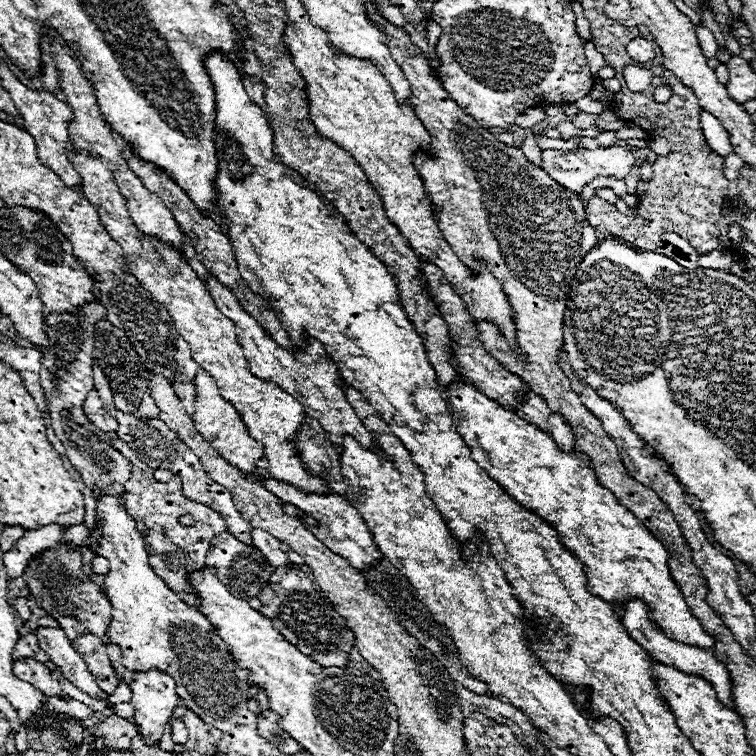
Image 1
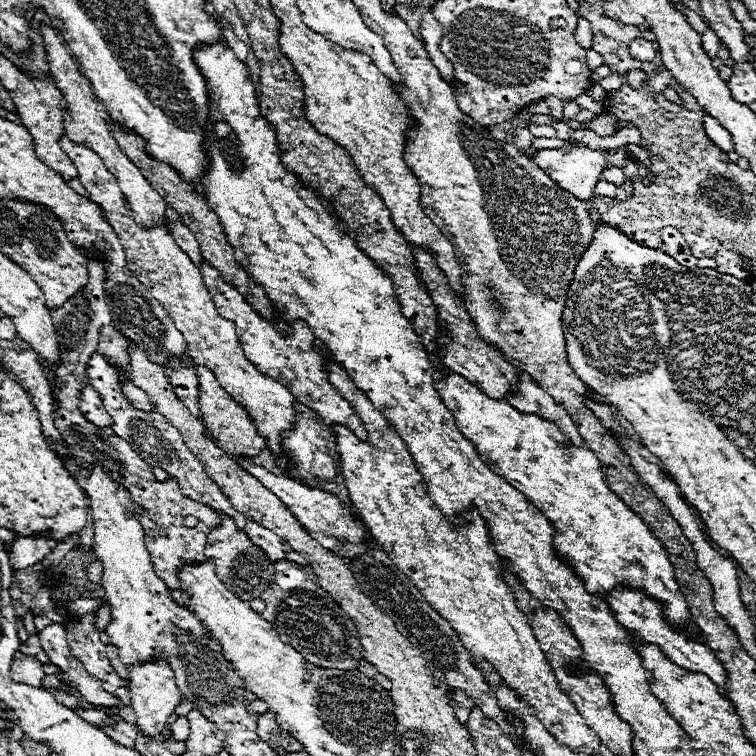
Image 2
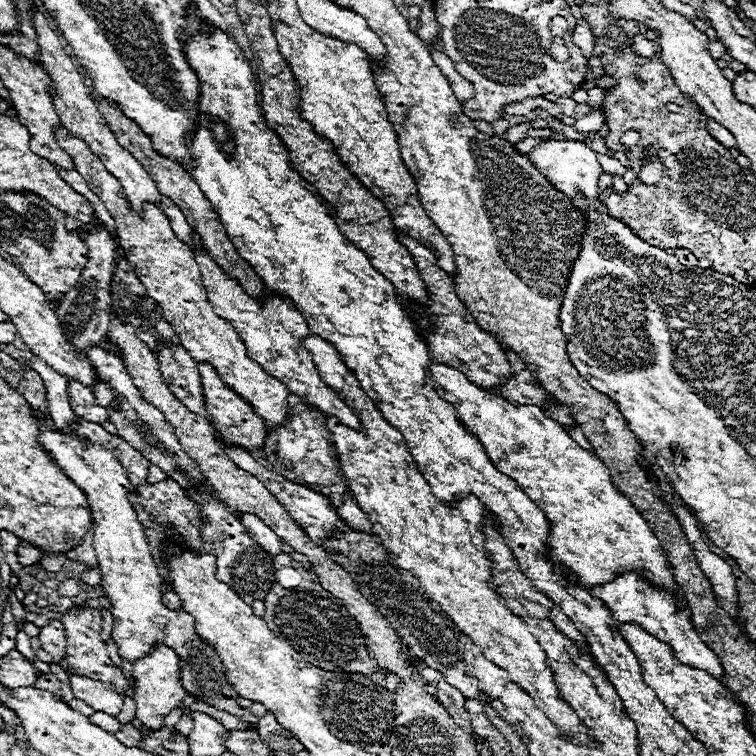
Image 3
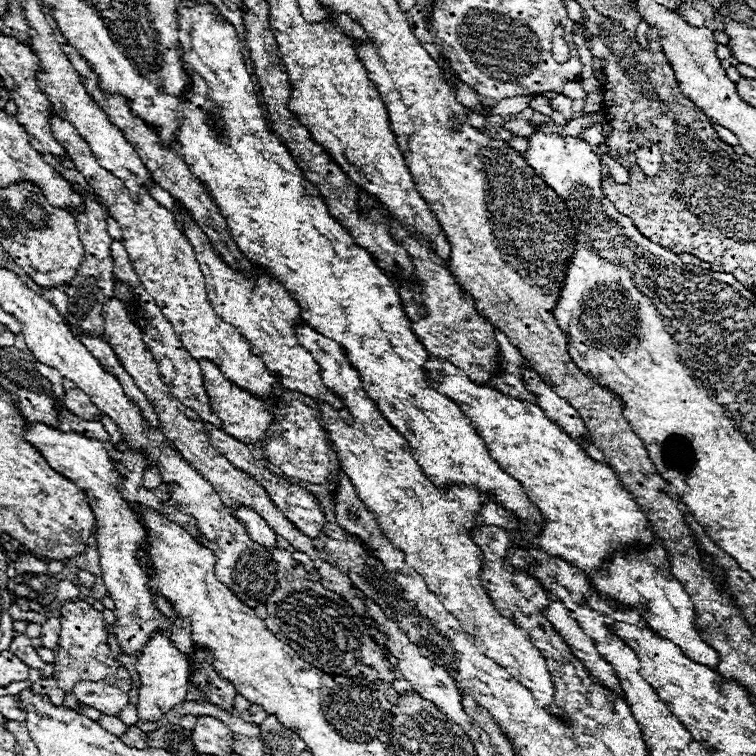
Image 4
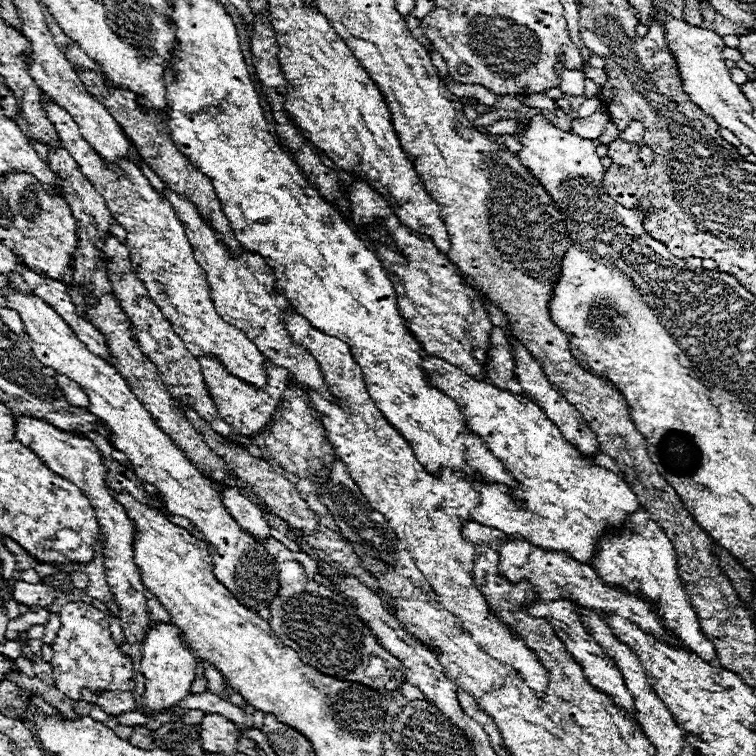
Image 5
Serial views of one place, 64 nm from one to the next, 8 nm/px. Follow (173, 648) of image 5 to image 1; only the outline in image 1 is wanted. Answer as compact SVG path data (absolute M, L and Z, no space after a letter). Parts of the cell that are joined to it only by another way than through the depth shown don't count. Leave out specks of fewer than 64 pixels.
M148 670L134 672L134 680L130 684L134 706L134 722L146 744L158 744L164 726L170 722L174 708L180 704L180 696L176 694L176 682L168 672Z

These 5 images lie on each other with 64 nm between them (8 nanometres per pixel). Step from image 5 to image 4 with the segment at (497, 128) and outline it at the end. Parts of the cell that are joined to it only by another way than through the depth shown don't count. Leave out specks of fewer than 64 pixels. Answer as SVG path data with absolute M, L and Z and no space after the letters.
M510 120L510 122L506 122L504 126L502 126L504 130L510 130L514 136L518 136L518 138L524 138L524 136L530 136L532 132L534 132L534 126L530 126L526 120Z

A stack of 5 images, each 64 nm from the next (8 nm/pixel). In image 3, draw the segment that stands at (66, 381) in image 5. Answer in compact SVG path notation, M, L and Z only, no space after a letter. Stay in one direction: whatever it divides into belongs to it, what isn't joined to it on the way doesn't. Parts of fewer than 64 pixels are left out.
M68 380L68 396L70 396L70 408L76 416L80 416L88 422L96 422L96 424L102 424L104 420L108 420L106 408L100 408L94 402L94 396L92 396L90 388Z

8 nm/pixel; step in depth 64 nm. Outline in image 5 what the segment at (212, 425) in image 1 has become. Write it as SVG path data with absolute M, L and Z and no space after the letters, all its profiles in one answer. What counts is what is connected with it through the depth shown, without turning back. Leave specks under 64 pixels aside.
M202 356L202 358L198 358L198 362L200 362L202 376L206 380L206 388L208 388L210 396L212 396L212 400L214 400L220 416L224 416L224 420L230 422L230 426L234 428L234 432L238 432L242 436L256 436L270 422L270 418L272 418L272 414L274 414L274 410L276 410L276 406L280 402L282 392L290 384L288 370L272 364L270 360L264 360L268 382L262 388L256 388L256 386L246 384L240 378L232 376L214 356Z

